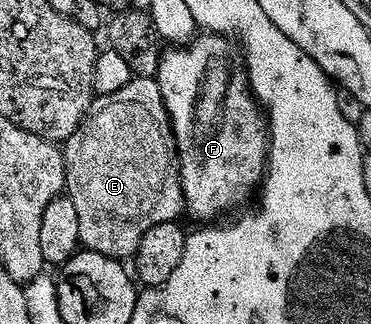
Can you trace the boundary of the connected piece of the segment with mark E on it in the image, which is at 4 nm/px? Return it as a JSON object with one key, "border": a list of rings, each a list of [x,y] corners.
{"border":[[[134,77],[132,81],[119,93],[111,93],[94,98],[93,106],[89,108],[81,127],[72,137],[63,144],[63,154],[65,157],[65,185],[67,188],[67,198],[75,205],[75,210],[79,212],[79,237],[81,247],[86,251],[94,251],[103,257],[111,257],[118,261],[129,261],[134,258],[147,233],[155,225],[167,225],[176,223],[185,211],[185,194],[181,188],[181,165],[175,161],[175,140],[173,137],[173,122],[169,120],[167,105],[163,101],[163,93],[159,89],[156,78],[138,79]]]}

